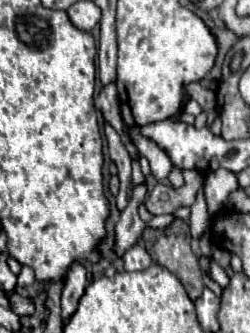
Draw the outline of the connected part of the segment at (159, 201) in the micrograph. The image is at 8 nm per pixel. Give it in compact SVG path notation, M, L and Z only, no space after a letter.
M182 170L182 176L186 180L182 188L172 188L162 182L154 186L148 200L144 200L150 214L172 214L178 206L190 206L194 202L194 196L202 186L202 176L198 170Z

